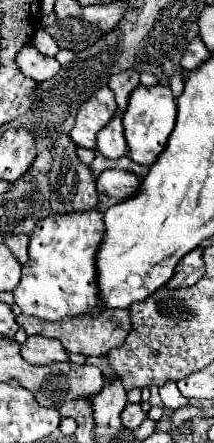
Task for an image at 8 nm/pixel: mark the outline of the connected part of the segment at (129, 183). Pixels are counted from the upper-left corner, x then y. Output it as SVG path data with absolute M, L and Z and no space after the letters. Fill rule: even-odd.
M105 170L97 176L97 190L99 194L107 194L111 198L125 200L133 196L139 188L141 180L125 170Z

